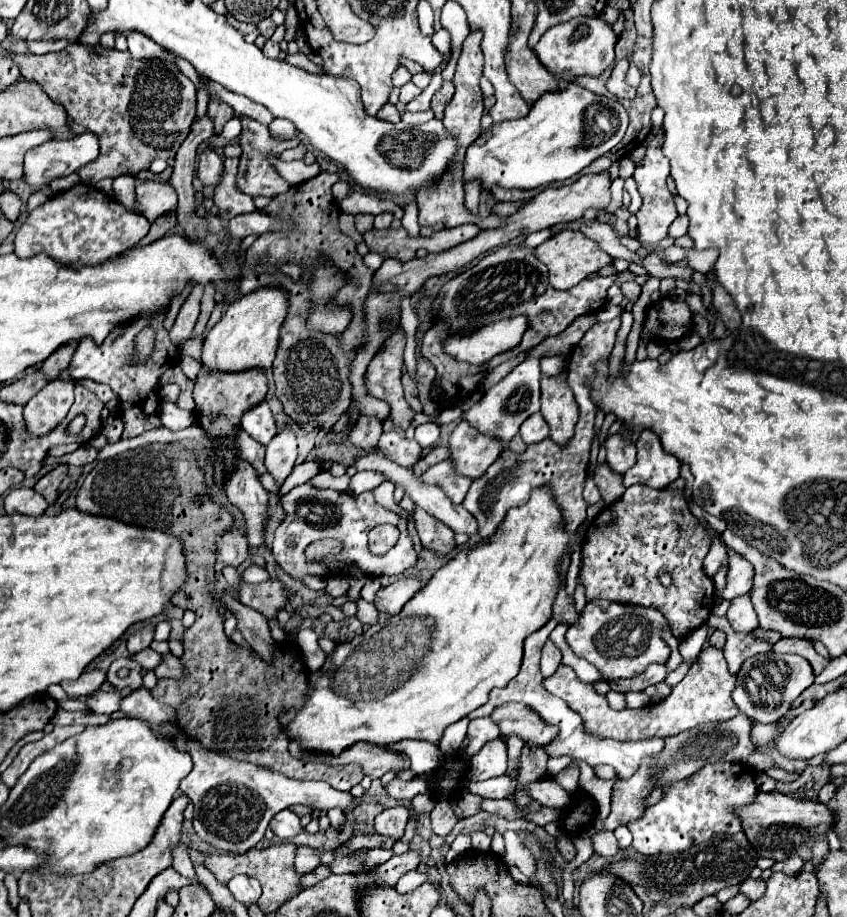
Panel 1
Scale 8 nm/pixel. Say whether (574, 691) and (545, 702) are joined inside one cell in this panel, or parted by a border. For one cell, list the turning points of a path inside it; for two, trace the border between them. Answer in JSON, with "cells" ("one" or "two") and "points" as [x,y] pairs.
{"cells":"two","points":[[543,679],[544,688],[550,694],[564,700],[576,714],[582,717],[583,727],[587,733],[599,735],[599,737],[603,738]]}

